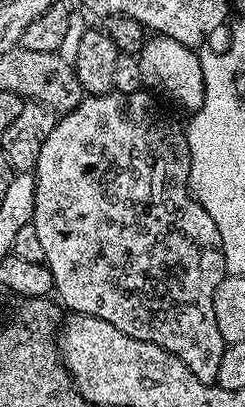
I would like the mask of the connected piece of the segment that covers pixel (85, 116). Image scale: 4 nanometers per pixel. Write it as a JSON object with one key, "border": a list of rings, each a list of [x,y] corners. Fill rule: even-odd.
{"border":[[[147,92],[92,94],[84,97],[83,102],[75,110],[70,110],[56,121],[53,132],[49,132],[45,144],[41,144],[41,156],[37,156],[37,164],[33,171],[35,176],[33,224],[37,228],[37,237],[41,239],[41,249],[45,251],[43,261],[47,263],[49,272],[53,272],[54,293],[66,309],[68,306],[68,311],[98,316],[101,320],[113,324],[113,328],[121,328],[125,336],[133,336],[137,340],[157,344],[173,356],[180,358],[189,368],[189,372],[197,376],[197,380],[215,384],[217,371],[221,368],[225,343],[221,336],[221,328],[217,328],[217,316],[213,312],[213,296],[219,285],[223,283],[223,279],[228,277],[221,232],[217,232],[217,224],[213,224],[213,216],[205,212],[203,205],[193,197],[189,189],[191,157],[184,127],[178,126],[169,115],[163,114],[162,108],[154,100],[156,101]]]}

